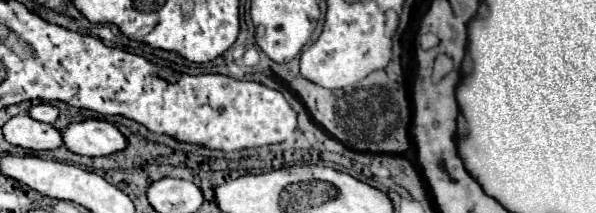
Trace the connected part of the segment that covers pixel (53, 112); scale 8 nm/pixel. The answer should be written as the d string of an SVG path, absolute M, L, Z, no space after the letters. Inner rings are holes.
M38 103L38 105L30 107L28 115L30 115L32 119L36 119L36 121L44 121L44 123L54 123L54 121L58 119L60 111L58 111L58 107L56 107L56 105L52 105L52 103Z

